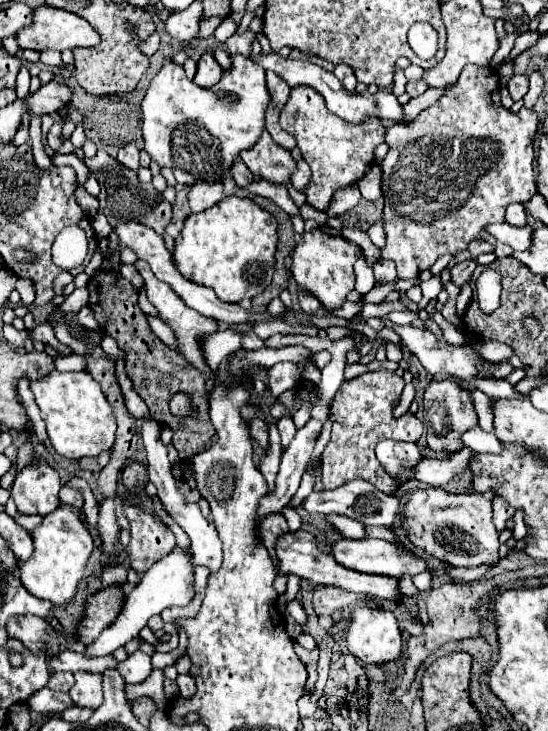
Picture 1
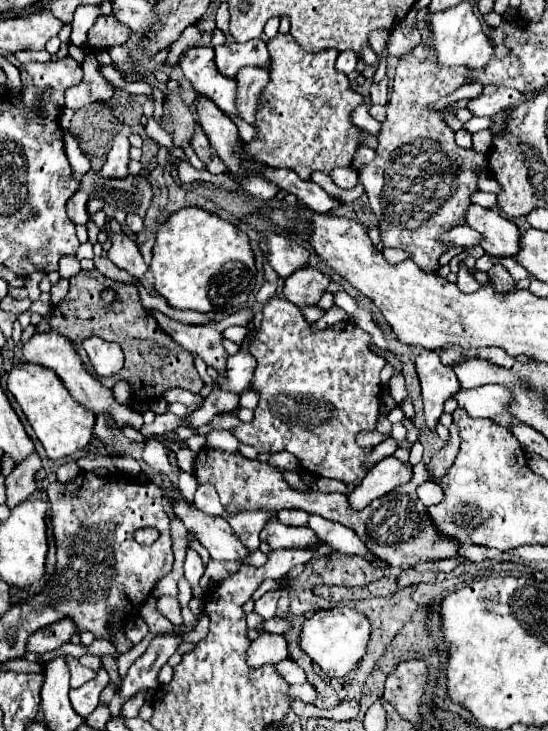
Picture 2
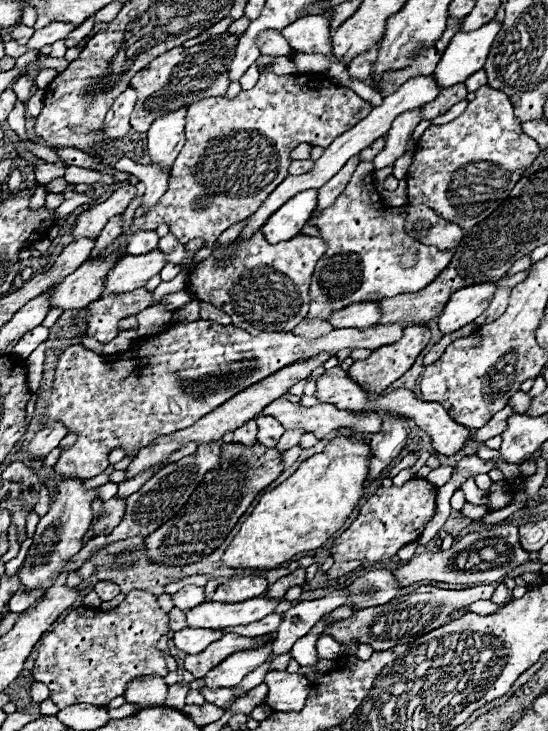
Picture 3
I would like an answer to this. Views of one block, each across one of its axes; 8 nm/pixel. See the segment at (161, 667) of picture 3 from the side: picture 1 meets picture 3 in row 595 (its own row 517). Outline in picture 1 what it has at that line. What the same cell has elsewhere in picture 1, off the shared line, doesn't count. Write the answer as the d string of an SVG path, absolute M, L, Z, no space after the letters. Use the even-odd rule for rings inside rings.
M128 506L124 510L130 522L130 546L128 554L136 572L146 572L154 562L164 558L174 546L174 534L158 522L152 514L146 514L140 506Z

